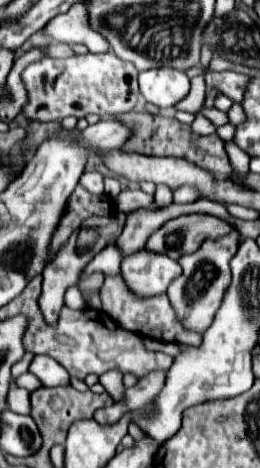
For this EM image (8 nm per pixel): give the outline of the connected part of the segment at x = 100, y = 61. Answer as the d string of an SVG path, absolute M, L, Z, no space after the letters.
M113 51L101 55L75 55L69 59L47 57L29 65L21 75L29 93L29 103L23 107L23 113L29 119L39 121L61 121L67 115L85 117L89 113L97 113L101 119L107 119L129 113L139 101L137 75L139 71L133 67L133 63L117 59Z

